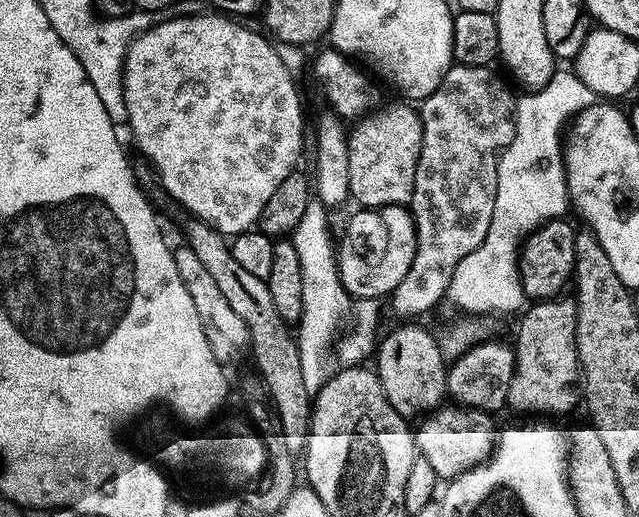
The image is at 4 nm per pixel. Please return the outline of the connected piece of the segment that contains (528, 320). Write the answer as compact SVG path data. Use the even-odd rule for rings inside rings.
M572 298L562 299L533 303L533 308L529 307L519 317L520 329L514 339L516 365L508 391L509 409L516 412L568 412L576 403L581 403L582 369L576 349L576 302Z

